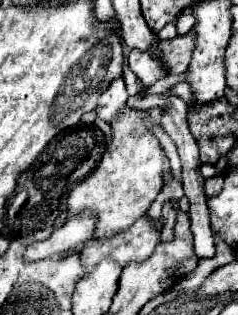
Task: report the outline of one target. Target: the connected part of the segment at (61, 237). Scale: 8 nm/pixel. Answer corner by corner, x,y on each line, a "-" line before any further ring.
81,211
81,215
69,217
67,223
61,229
57,229
49,239
31,243
25,251
25,259
27,261
45,259
55,253
67,251
79,243
85,243
91,239
95,225
97,225
97,215
93,215
93,211

